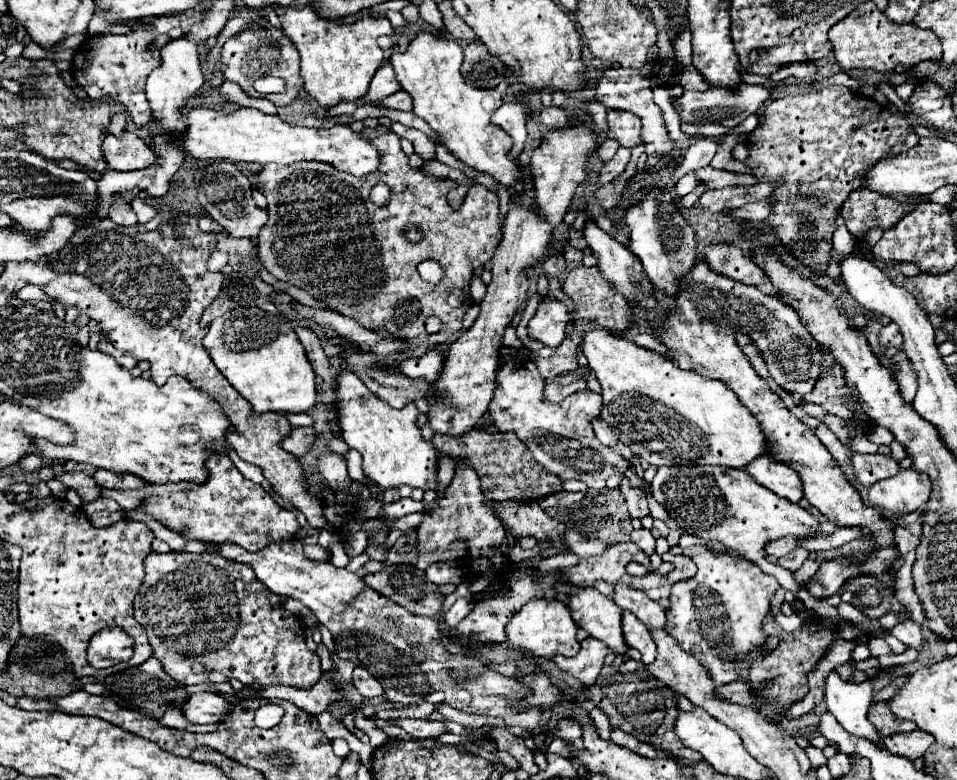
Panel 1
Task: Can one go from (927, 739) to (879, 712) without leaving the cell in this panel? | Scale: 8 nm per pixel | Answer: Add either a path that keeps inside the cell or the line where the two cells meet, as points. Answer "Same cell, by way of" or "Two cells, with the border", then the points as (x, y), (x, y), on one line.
Two cells, with the border (882, 741), (886, 737), (889, 737), (890, 735), (895, 735), (896, 733), (910, 732), (916, 730), (917, 728)

